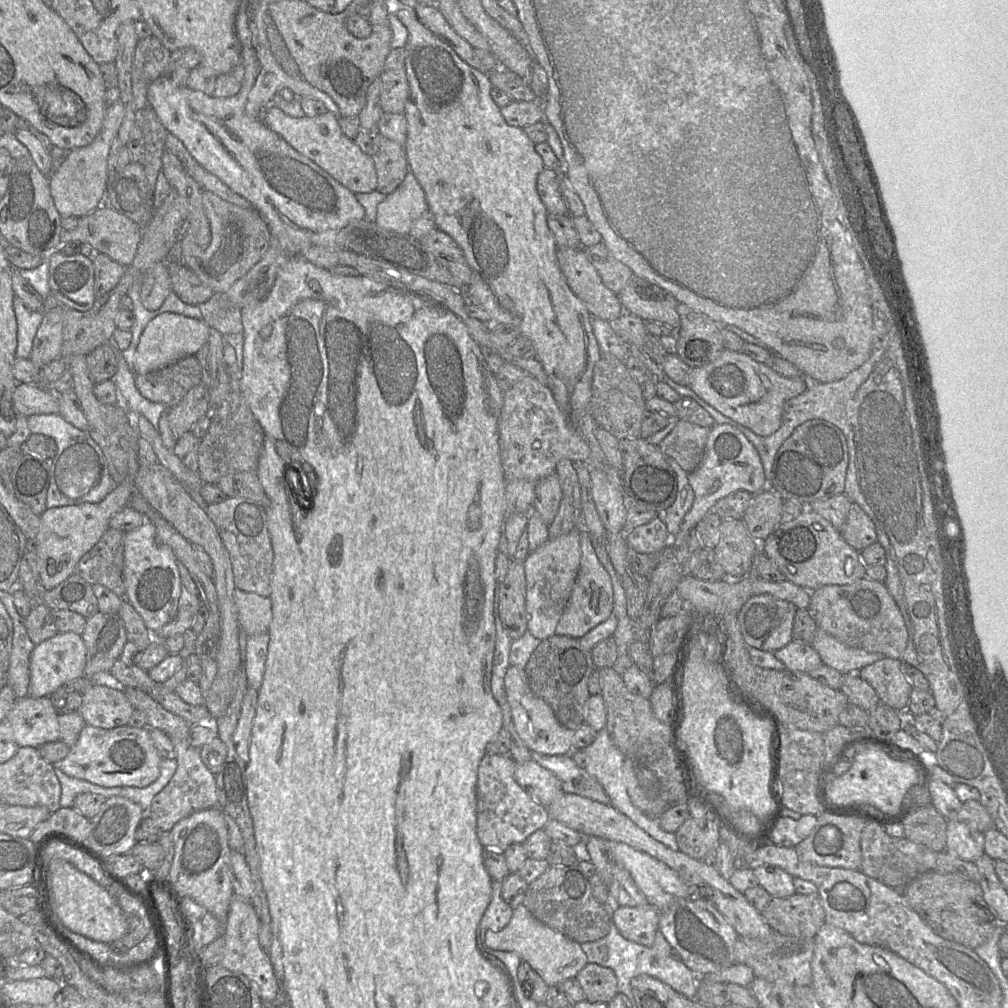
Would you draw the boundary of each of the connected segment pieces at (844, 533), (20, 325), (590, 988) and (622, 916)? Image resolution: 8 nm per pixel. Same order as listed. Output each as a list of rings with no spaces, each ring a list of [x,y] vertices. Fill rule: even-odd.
[[[851,503],[846,520],[840,527],[840,535],[858,552],[877,541],[874,523],[855,503]]]
[[[16,296],[13,299],[13,308],[17,322],[16,358],[29,359],[34,337],[42,323],[44,312],[27,308]]]
[[[588,963],[575,979],[585,994],[585,1000],[592,1003],[609,1003],[619,993],[614,971],[596,963]]]
[[[649,903],[635,907],[618,906],[612,921],[625,939],[651,947],[659,930],[659,913]]]

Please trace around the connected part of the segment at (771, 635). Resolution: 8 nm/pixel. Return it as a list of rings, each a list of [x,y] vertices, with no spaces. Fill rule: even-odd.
[[[770,594],[752,595],[737,614],[739,628],[748,648],[775,652],[793,640],[792,625],[797,608]]]

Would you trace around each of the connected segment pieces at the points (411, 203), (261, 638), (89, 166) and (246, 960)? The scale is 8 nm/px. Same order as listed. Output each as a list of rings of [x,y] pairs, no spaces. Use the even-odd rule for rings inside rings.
[[[408,172],[398,188],[378,204],[375,223],[389,231],[408,234],[415,220],[429,210],[424,191],[412,172]]]
[[[263,632],[248,636],[246,655],[247,686],[259,690],[265,672],[265,663],[268,655],[269,634]]]
[[[118,99],[107,108],[101,130],[95,139],[85,147],[68,151],[58,169],[47,175],[50,193],[61,217],[81,218],[103,205],[107,192],[108,155],[124,116],[124,104],[121,99]]]
[[[233,892],[224,925],[225,949],[220,964],[230,971],[245,975],[257,985],[261,1000],[272,1002],[278,991],[278,983],[269,955],[260,946],[258,935],[259,922],[250,900],[240,899]]]

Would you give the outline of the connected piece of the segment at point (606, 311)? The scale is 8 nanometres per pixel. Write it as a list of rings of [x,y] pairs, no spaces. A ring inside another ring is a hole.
[[[557,247],[556,258],[568,286],[592,317],[613,321],[624,313],[619,296],[605,286],[582,247]]]

